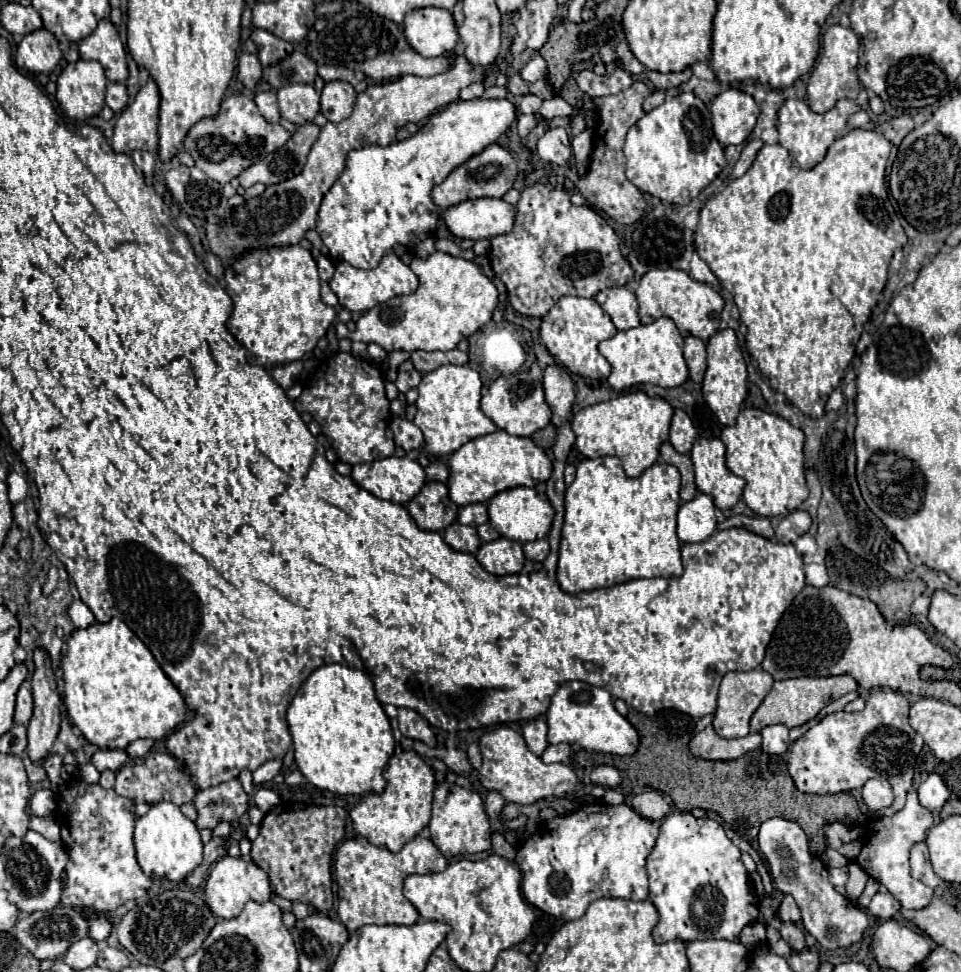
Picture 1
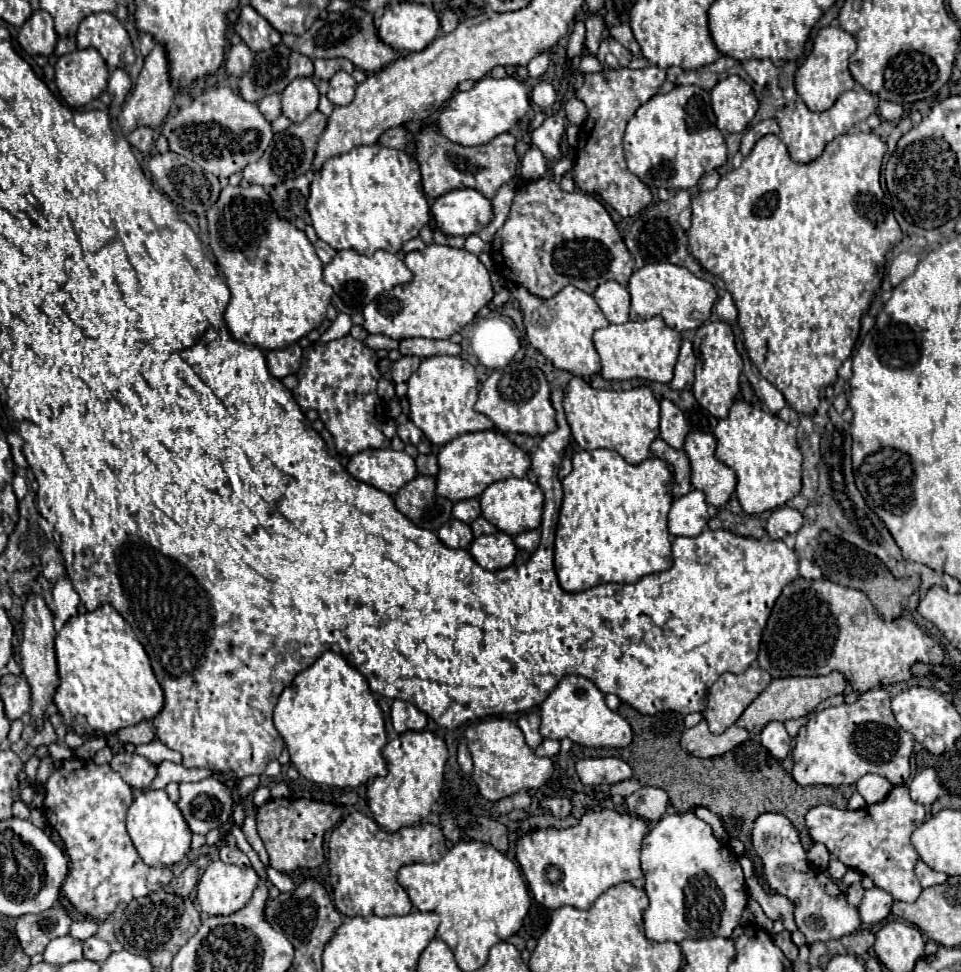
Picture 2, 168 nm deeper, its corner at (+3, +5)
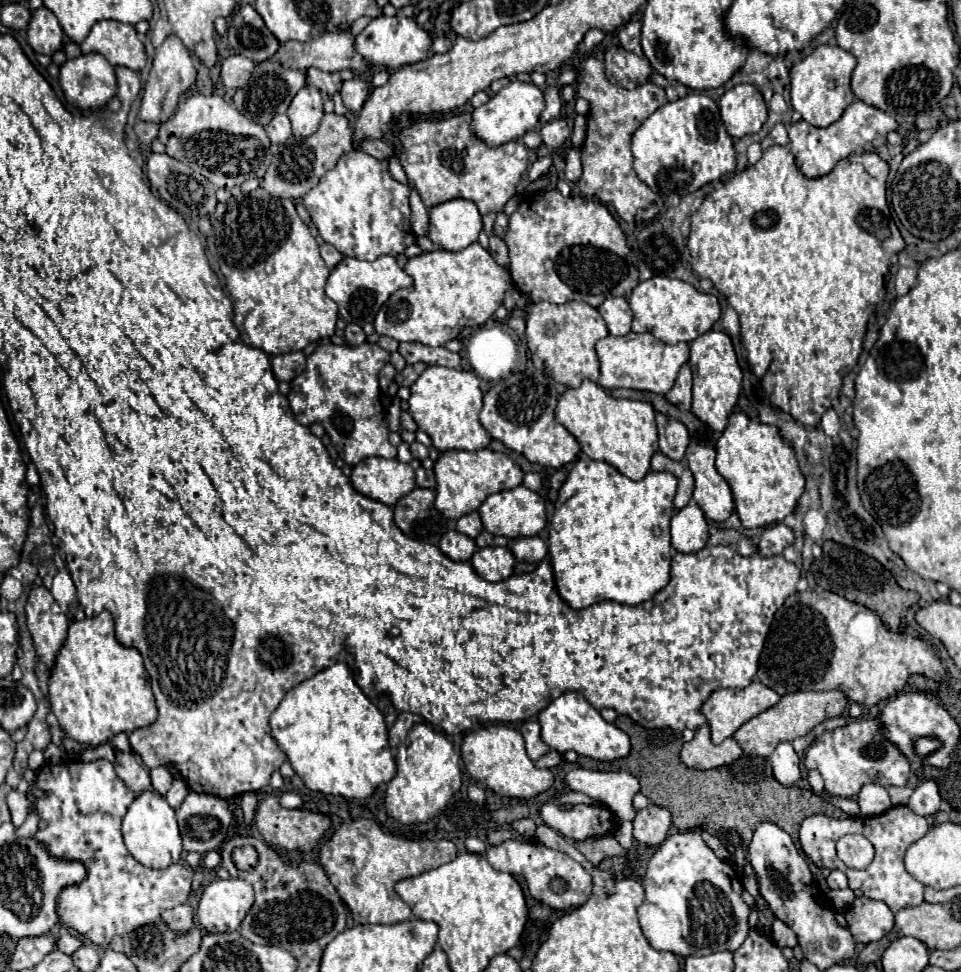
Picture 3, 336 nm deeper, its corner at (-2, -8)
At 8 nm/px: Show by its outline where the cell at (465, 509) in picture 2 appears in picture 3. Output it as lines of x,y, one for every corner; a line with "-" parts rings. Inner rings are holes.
478,511
460,517
460,519
456,521
456,531
460,531
460,533
464,533
464,535
468,535
468,537
474,539
474,537
482,531
482,521
480,521

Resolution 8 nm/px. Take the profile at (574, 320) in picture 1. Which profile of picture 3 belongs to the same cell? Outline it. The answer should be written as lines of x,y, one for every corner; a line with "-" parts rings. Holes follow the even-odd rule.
570,301
564,305
556,303
532,303
526,315
526,339
536,369
550,375
554,381
566,387
578,387
584,379
598,381
600,365
594,345
598,339
608,337
608,329
598,309
584,301

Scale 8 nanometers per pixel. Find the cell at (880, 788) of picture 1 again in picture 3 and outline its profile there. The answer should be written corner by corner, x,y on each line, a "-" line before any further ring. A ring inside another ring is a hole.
864,785
858,793
858,805
862,809
864,817
872,817
872,815
882,815
884,811
888,811
892,807
890,795
882,785

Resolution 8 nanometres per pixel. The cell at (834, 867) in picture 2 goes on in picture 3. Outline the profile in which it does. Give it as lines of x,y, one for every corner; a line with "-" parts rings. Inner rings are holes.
830,871
826,881
828,881
830,889
846,889
848,887
848,879
846,879
846,875
842,871

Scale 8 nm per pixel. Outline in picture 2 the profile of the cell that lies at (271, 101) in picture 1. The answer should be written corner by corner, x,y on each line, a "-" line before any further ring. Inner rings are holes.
279,94
265,96
265,98
259,102
259,110
261,110
261,114
263,114
269,122
277,120
277,118
281,116
281,98
279,98

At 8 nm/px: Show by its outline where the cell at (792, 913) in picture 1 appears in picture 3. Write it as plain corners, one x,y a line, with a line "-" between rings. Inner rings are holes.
774,919
774,923
772,923
772,939
774,939
774,943
778,947
784,947
784,945
794,947
798,943
794,931
784,921
780,921
780,919

